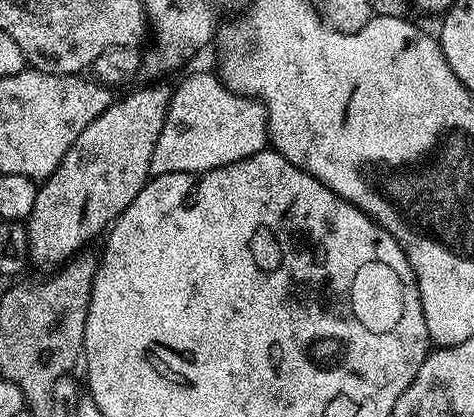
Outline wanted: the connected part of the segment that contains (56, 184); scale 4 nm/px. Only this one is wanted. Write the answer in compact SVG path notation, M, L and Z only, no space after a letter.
M155 84L129 93L121 100L112 101L76 138L75 144L66 152L59 168L51 177L42 181L37 189L35 206L26 221L29 236L29 254L36 266L56 268L64 266L69 259L80 253L93 238L101 235L115 222L149 181L151 156L154 155L158 134L161 133L169 114L172 87Z

